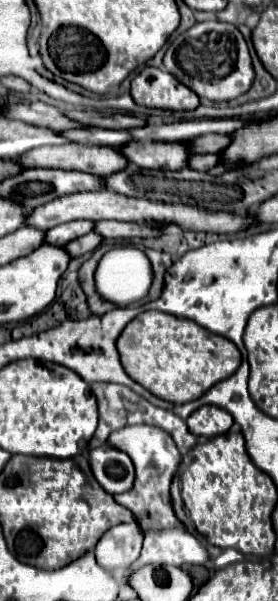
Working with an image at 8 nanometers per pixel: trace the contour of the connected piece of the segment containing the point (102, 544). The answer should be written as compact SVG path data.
M137 522L117 524L109 528L95 546L95 558L99 566L109 572L127 570L139 556L143 544L143 532Z

